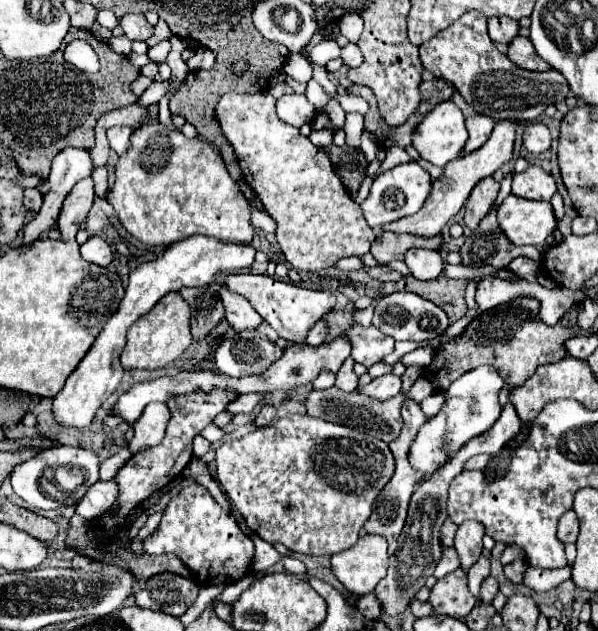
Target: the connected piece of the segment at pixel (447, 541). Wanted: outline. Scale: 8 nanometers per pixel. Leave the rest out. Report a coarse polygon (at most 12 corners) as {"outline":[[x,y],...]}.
{"outline":[[451,520],[441,528],[441,544],[453,546],[455,526]]}

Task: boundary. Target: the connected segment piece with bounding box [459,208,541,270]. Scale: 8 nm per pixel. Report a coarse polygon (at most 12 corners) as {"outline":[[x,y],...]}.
{"outline":[[493,208],[461,244],[461,264],[503,270],[539,250],[515,246]]}

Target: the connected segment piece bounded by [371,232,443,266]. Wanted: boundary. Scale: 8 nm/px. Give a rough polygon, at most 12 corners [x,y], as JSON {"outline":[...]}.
{"outline":[[377,232],[371,256],[387,266],[409,248],[439,250],[441,236]]}

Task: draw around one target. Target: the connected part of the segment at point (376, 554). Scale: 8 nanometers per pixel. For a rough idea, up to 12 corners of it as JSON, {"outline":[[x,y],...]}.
{"outline":[[365,534],[331,556],[353,594],[371,594],[389,566],[387,540]]}

